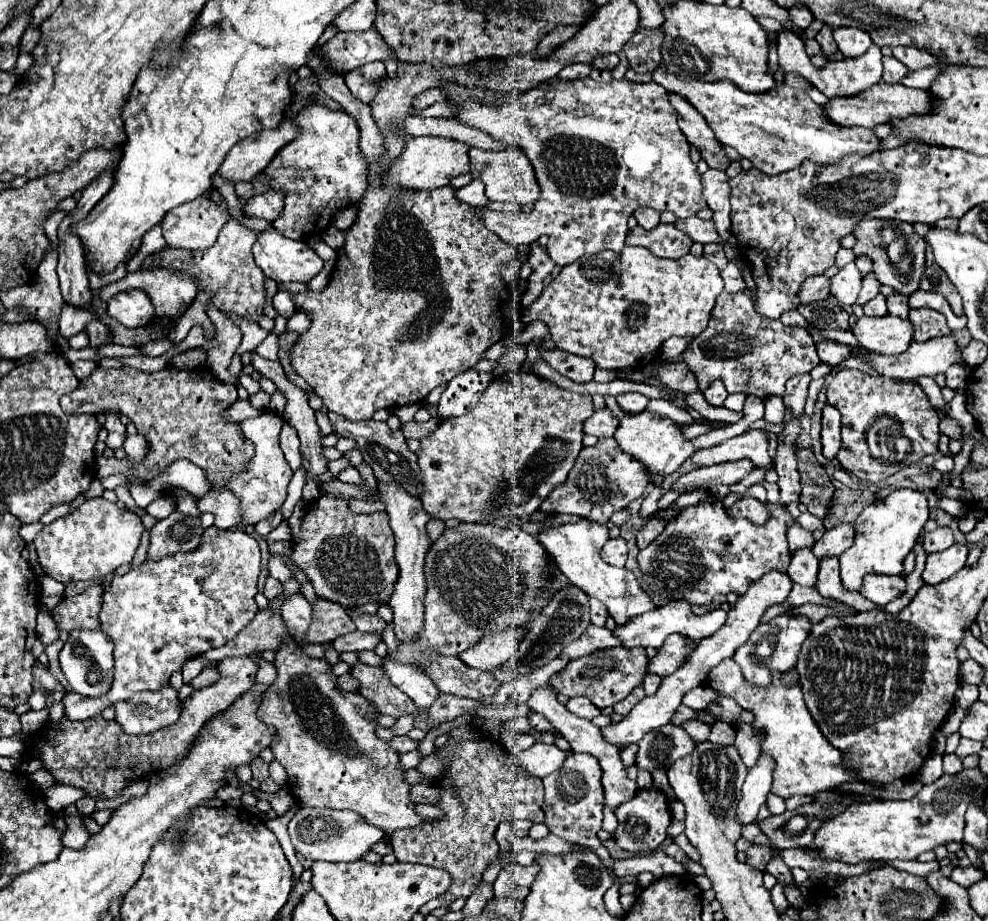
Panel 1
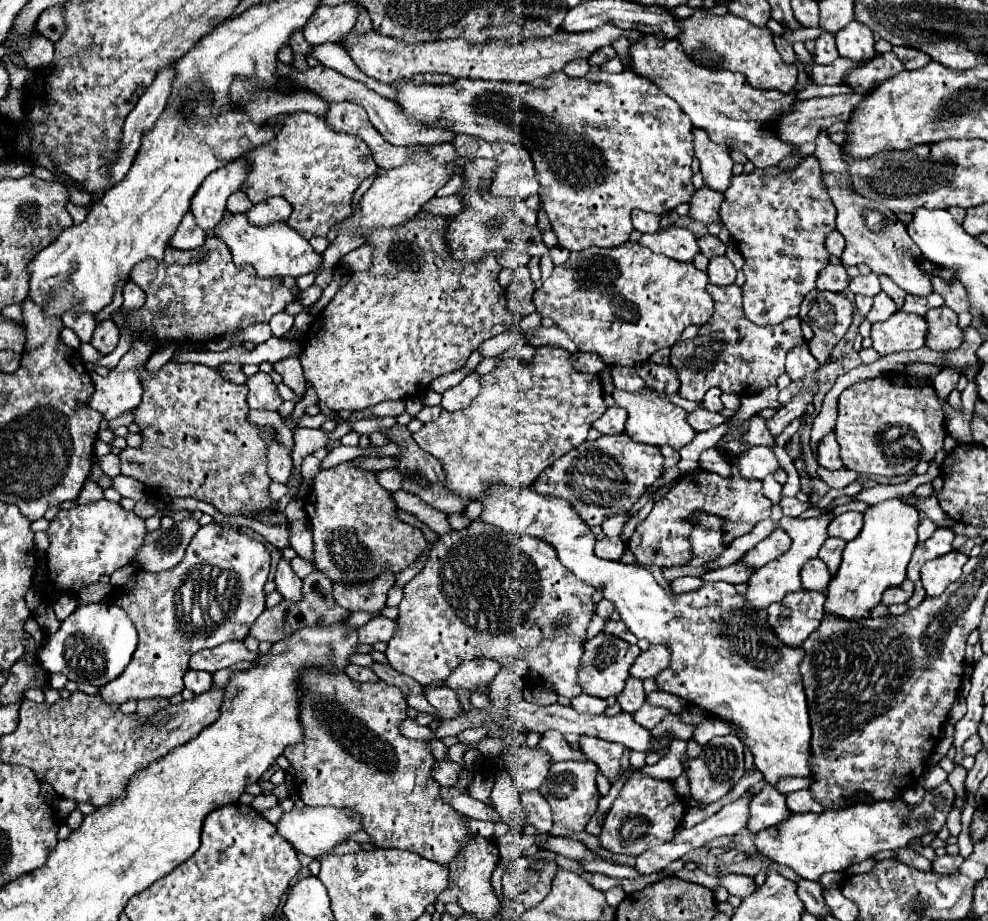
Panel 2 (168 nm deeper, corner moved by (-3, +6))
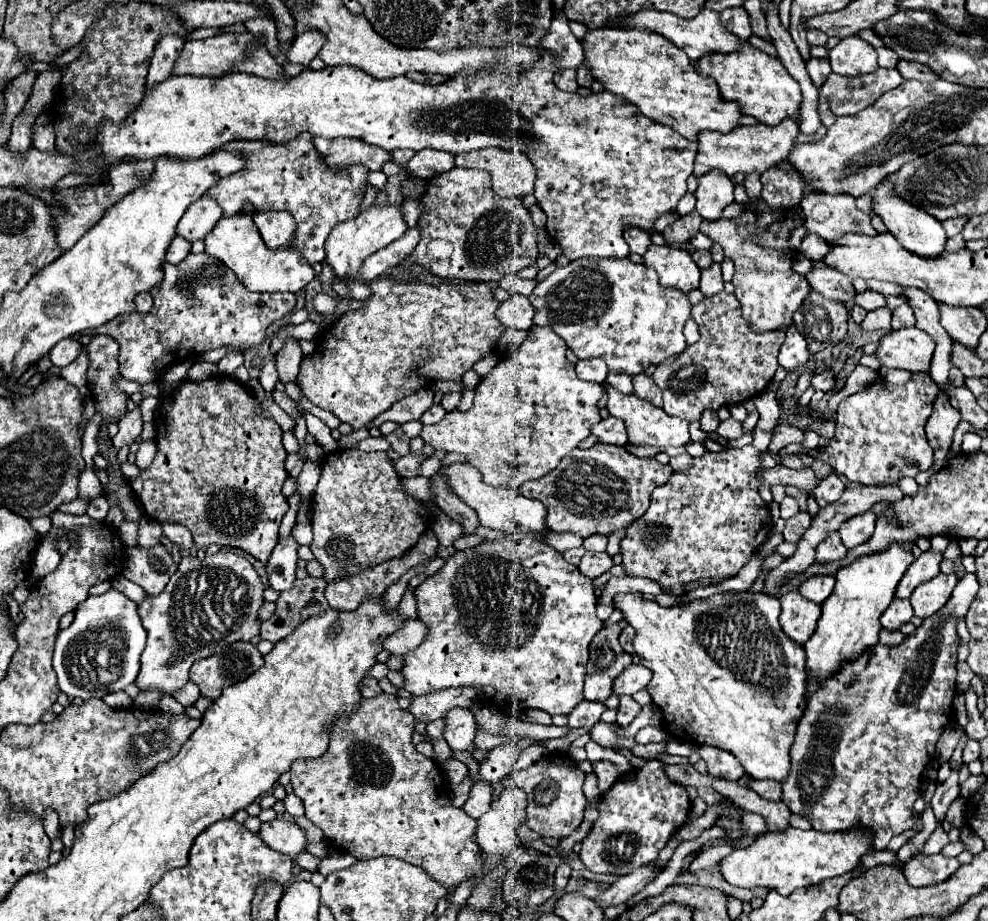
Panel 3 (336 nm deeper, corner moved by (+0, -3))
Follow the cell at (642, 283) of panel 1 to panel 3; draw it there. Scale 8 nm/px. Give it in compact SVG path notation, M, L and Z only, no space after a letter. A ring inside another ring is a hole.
M629 258L573 260L567 266L557 268L543 282L539 282L529 300L535 308L533 322L537 326L551 326L567 342L567 346L579 360L601 358L613 372L637 376L645 372L647 366L659 364L669 356L677 356L687 348L683 326L691 318L693 304L689 302L689 296L681 290L661 286L653 268L647 268L645 264L635 264Z

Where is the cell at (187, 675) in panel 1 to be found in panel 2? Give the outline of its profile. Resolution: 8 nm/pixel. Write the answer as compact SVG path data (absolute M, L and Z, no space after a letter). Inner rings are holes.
M228 641L216 649L204 649L204 651L198 651L196 655L192 655L190 669L216 673L220 669L234 667L240 661L254 661L256 657L258 657L258 653L248 651L244 641Z

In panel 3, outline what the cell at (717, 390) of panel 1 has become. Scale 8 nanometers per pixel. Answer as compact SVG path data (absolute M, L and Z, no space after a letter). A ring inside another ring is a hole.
M707 408L707 410L701 414L701 420L699 420L699 422L701 422L701 430L705 430L705 432L711 434L711 432L717 430L717 426L719 426L721 420L719 420L719 416L717 416L715 410L709 410L709 408Z

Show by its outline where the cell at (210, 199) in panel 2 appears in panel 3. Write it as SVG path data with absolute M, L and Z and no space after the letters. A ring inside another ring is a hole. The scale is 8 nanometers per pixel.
M203 194L199 200L195 200L187 212L183 214L183 218L179 220L177 226L177 234L183 236L185 240L203 240L219 222L219 218L223 216L217 200L213 200L213 196Z

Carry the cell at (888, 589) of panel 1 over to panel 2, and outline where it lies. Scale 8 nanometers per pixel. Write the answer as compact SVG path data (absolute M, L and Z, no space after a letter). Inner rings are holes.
M906 579L900 587L888 589L888 591L884 593L884 597L882 597L882 603L884 603L886 607L896 605L896 603L906 603L906 601L912 597L912 591L914 591L914 583L912 583L910 579Z

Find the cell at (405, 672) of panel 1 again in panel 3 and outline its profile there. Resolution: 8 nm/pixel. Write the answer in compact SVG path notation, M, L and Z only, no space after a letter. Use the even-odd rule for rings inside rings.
M451 708L449 712L445 712L443 720L445 720L443 738L447 740L447 744L453 750L465 752L465 750L473 748L473 738L475 738L475 732L477 732L477 724L475 724L475 718L473 718L471 710Z

